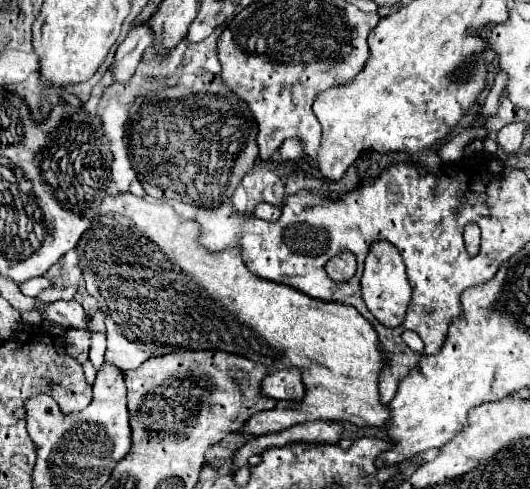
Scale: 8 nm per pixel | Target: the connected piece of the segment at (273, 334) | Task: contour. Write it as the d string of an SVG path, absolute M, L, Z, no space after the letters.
M130 192L106 196L90 228L80 238L76 252L78 266L84 272L86 290L96 298L100 310L106 316L108 348L104 360L122 372L138 368L152 356L178 350L224 350L250 358L252 362L262 362L270 368L270 372L284 370L288 366L298 366L304 370L302 382L306 386L308 404L292 401L281 407L278 403L274 409L258 412L248 422L244 422L238 434L242 438L254 438L250 438L234 452L234 470L246 466L250 456L260 454L260 450L270 446L282 446L300 440L336 444L340 440L340 426L322 420L346 420L356 426L372 428L384 428L390 420L390 408L380 402L378 394L378 378L382 368L388 364L388 358L380 350L376 330L356 308L348 304L316 300L292 286L258 278L244 266L236 248L226 252L206 252L206 248L198 244L198 224L180 216L172 206L148 202Z

